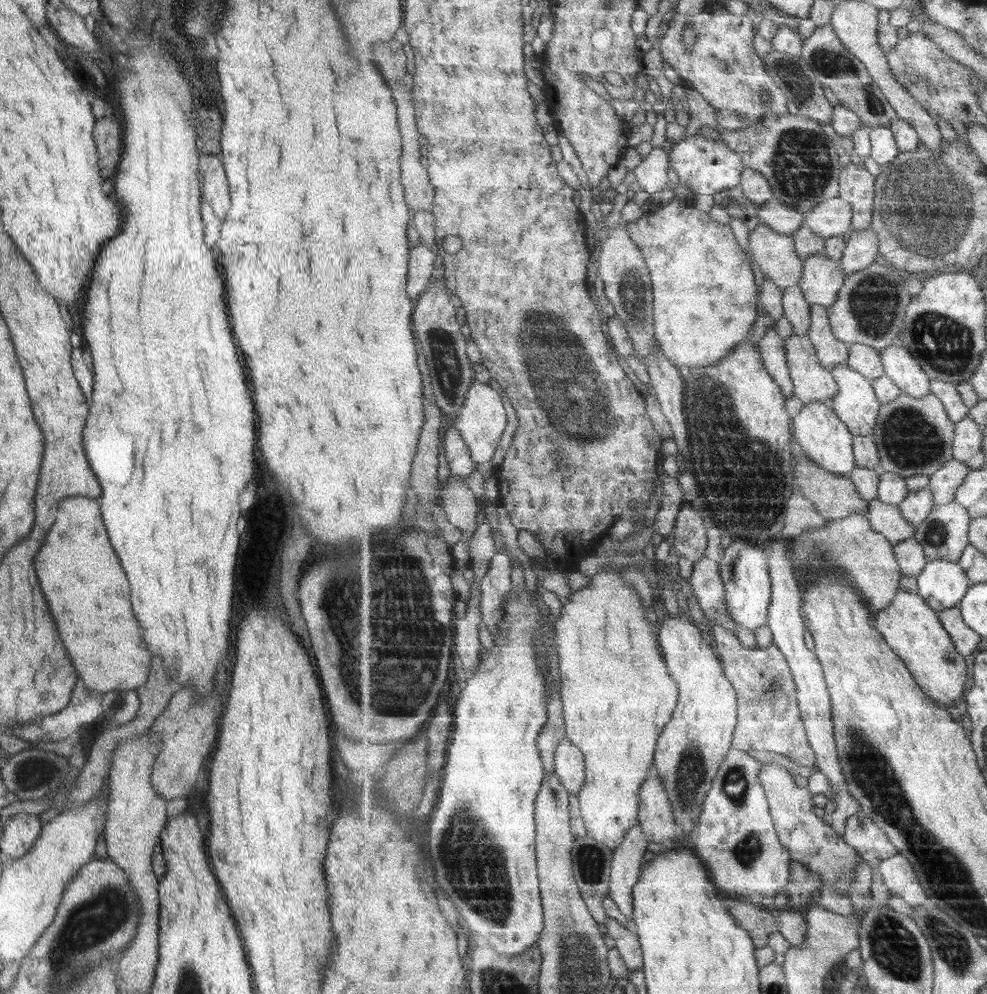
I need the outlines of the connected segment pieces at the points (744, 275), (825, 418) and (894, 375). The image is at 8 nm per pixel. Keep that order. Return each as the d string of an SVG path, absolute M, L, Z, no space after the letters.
M675 197L666 207L660 207L654 213L644 213L636 221L628 223L627 228L650 267L654 285L656 341L671 363L682 370L681 366L715 366L733 353L737 344L751 338L753 324L759 318L757 282L749 256L739 246L731 226L719 224L709 212L693 207L689 199L683 206Z
M812 402L792 418L795 439L813 462L835 474L850 476L857 467L854 453L854 435L835 412L831 402Z
M896 343L880 353L885 375L892 378L903 393L913 398L923 398L932 393L932 380L905 345Z

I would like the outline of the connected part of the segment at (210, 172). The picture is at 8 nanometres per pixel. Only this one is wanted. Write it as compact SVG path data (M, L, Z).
M210 158L208 165L201 174L200 196L213 211L213 214L223 220L230 207L228 182L219 158Z

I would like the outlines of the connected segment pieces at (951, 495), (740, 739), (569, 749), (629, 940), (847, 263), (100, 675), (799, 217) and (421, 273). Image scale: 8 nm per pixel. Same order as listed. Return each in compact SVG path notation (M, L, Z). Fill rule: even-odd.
M955 458L947 461L930 476L929 488L933 491L936 505L949 504L956 500L959 487L966 481L971 468Z
M706 622L713 632L723 670L738 694L738 725L732 748L775 752L800 766L817 766L818 755L811 746L798 703L798 687L783 651L774 642L763 650L745 648L734 631Z
M565 737L556 750L556 774L567 791L580 794L585 785L586 762L583 751Z
M607 918L605 927L608 935L614 938L615 947L630 970L641 970L644 967L644 954L639 935L634 930L623 927L615 918Z
M869 228L854 231L846 242L843 258L840 260L843 272L850 275L881 260L877 233Z
M72 496L58 502L57 518L48 530L42 547L34 558L34 574L40 584L44 599L51 614L55 616L59 638L75 666L77 678L84 687L100 695L113 690L136 690L148 677L153 656L143 646L143 638L137 630L135 616L129 604L129 584L119 566L116 552L110 545L96 499Z
M777 197L769 199L761 206L758 215L773 230L789 236L793 236L805 225L805 215L800 210L795 210L795 207L787 206Z
M422 242L410 248L408 268L408 292L417 301L428 289L435 272L435 253Z

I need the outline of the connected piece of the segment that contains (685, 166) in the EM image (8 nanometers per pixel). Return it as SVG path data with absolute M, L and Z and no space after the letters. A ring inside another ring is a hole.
M697 133L673 145L675 148L671 152L670 166L677 174L679 182L689 188L690 196L696 194L709 196L741 186L746 163L721 137L718 141L707 140L705 136Z

